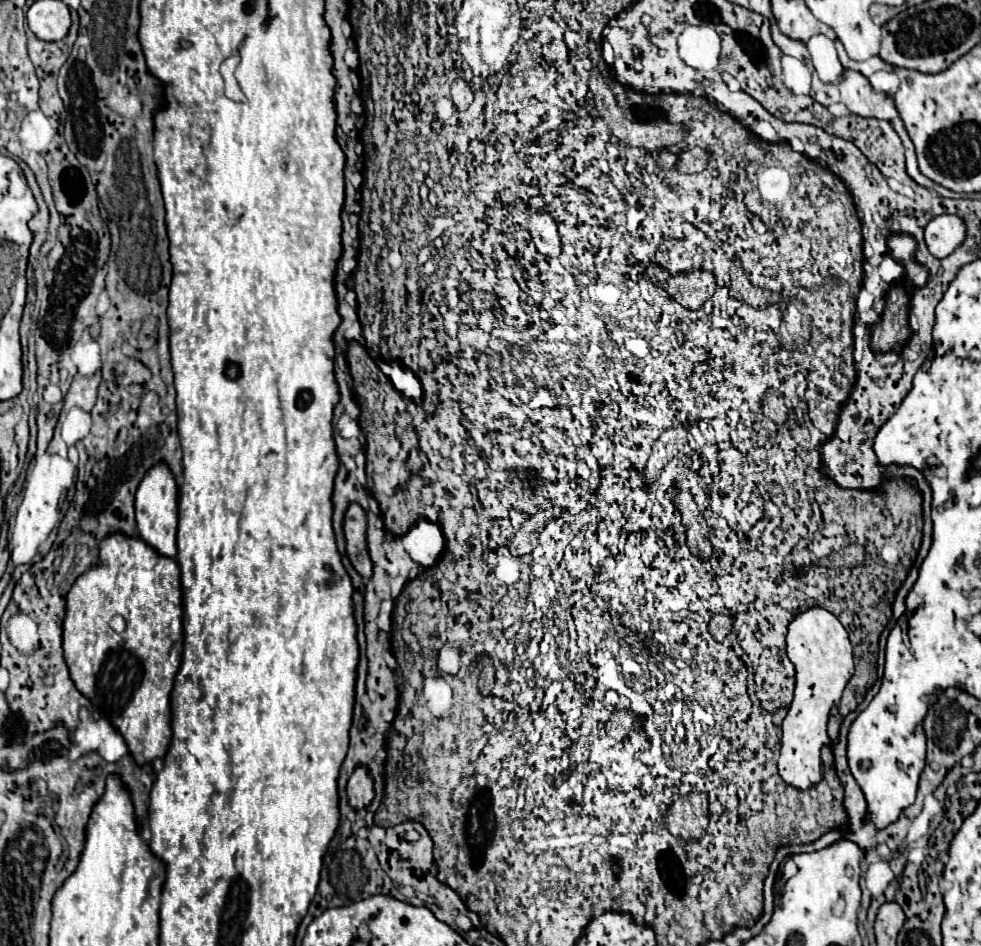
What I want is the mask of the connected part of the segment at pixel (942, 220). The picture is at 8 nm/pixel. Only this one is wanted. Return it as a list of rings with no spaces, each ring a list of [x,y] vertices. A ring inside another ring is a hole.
[[[940,214],[932,218],[924,230],[926,246],[936,258],[946,258],[952,254],[964,242],[964,234],[964,220],[956,214]]]

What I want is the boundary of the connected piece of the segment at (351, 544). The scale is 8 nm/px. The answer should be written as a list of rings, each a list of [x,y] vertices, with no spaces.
[[[350,504],[344,514],[344,536],[346,552],[354,570],[362,578],[372,576],[372,562],[366,552],[366,514],[360,504]]]

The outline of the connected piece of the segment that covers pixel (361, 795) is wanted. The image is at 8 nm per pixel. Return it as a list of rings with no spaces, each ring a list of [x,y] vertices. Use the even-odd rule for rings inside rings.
[[[360,766],[360,768],[354,770],[354,774],[352,774],[350,780],[348,780],[346,792],[348,792],[348,804],[350,804],[356,812],[360,812],[360,810],[364,810],[366,806],[370,806],[370,802],[372,802],[372,798],[374,798],[374,782],[372,782],[372,778],[368,776],[366,768]]]

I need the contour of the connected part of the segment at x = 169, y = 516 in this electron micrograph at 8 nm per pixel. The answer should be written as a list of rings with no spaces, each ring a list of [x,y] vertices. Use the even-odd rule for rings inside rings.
[[[158,464],[146,472],[136,492],[136,526],[138,536],[152,546],[160,556],[176,558],[176,528],[178,528],[178,490],[172,472],[166,464]]]

